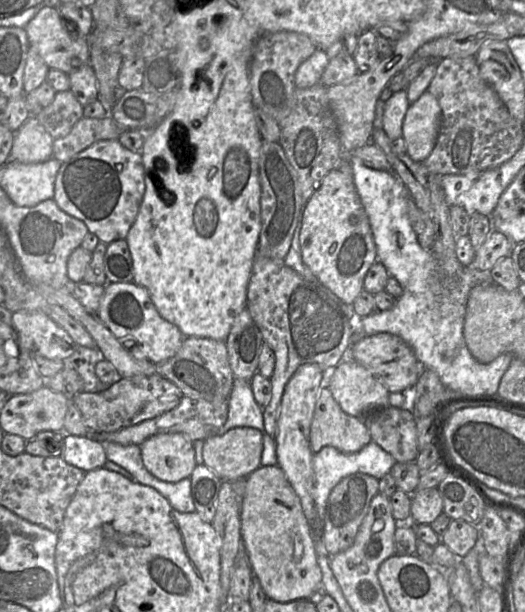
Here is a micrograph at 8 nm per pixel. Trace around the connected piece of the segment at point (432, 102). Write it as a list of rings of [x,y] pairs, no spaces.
[[[428,91],[410,104],[402,125],[408,156],[422,163],[432,152],[442,122],[442,110],[437,99]]]

